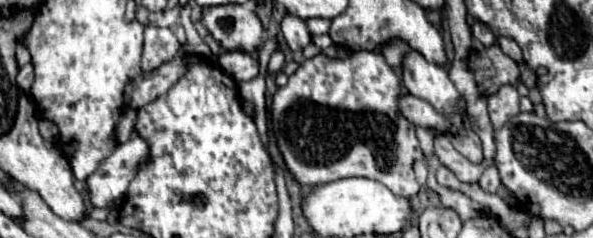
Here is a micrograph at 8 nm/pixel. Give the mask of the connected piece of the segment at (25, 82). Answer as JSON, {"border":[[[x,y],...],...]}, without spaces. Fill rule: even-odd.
{"border":[[[31,62],[25,64],[25,66],[21,66],[19,76],[17,76],[17,84],[19,84],[19,88],[23,88],[25,92],[31,88],[31,84],[33,84],[33,64],[31,64]]]}

